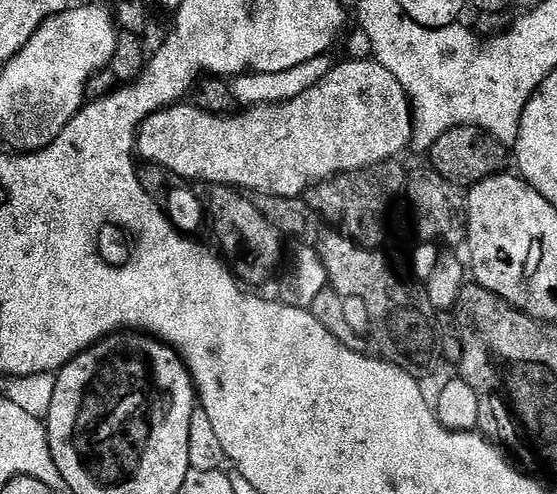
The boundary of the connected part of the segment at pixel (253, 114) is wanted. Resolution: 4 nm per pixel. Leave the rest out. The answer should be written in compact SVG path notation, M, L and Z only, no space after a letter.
M367 58L368 60L348 60L345 64L340 64L340 62L333 63L332 69L330 70L330 74L326 74L326 78L322 78L322 82L318 82L314 86L310 86L310 90L306 90L302 94L298 94L298 98L290 98L286 102L282 102L281 104L258 104L255 106L245 107L243 110L233 111L231 114L225 114L222 116L211 116L208 112L203 112L202 110L198 110L196 107L191 104L191 102L176 102L173 103L170 108L162 108L160 111L155 112L152 116L148 116L143 124L140 125L138 129L138 135L134 140L134 152L135 155L141 156L141 161L147 162L149 164L156 164L160 168L164 168L171 174L173 177L181 176L181 181L190 182L186 180L205 180L205 185L224 185L226 187L230 187L232 189L243 190L248 194L259 194L262 196L276 196L281 198L300 198L305 194L304 191L307 190L308 187L311 189L313 186L319 185L321 182L327 182L332 179L333 176L339 176L345 172L354 172L357 170L372 170L377 166L375 164L380 164L383 160L388 160L391 156L396 156L400 151L405 147L406 149L412 143L412 105L408 103L408 96L402 90L402 82L398 82L398 78L394 78L394 74L390 74L390 70L386 70L386 66L382 66L378 63L375 58Z

